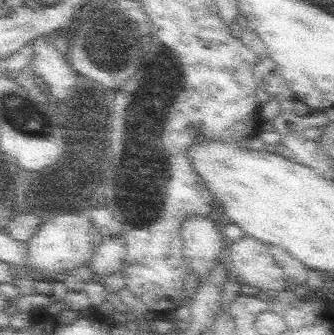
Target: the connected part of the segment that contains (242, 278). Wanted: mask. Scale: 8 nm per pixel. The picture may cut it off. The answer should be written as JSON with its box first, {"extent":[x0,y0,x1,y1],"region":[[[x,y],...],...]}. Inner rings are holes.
{"extent":[225,234,287,296],"region":[[[244,234],[239,241],[228,243],[225,258],[232,276],[241,284],[261,288],[262,295],[280,296],[287,289],[282,266],[270,251],[270,245]]]}

